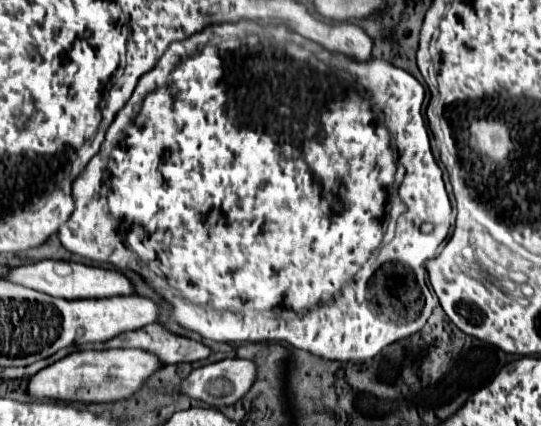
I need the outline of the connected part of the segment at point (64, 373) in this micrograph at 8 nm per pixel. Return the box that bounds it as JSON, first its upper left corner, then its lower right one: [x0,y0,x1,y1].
[28,349,160,403]

